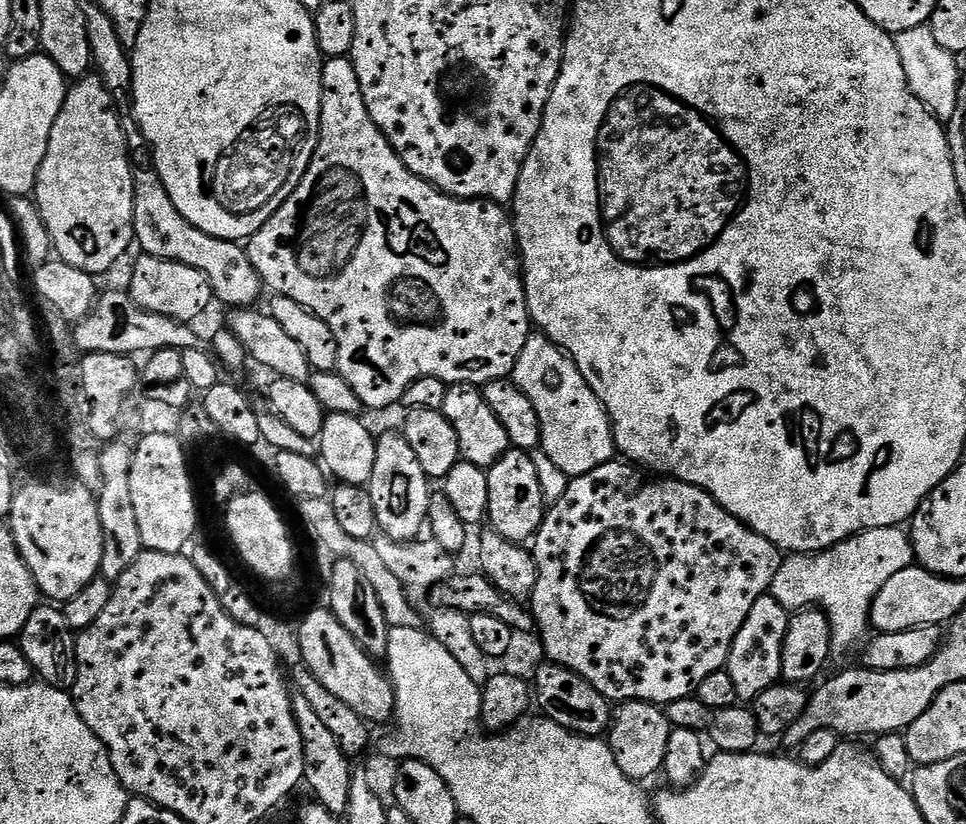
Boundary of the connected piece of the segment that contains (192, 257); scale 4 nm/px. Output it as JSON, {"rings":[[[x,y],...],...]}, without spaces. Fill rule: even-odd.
{"rings":[[[147,167],[141,172],[139,169],[134,175],[134,230],[132,235],[138,248],[140,244],[139,251],[145,256],[173,260],[179,264],[194,266],[194,270],[202,270],[202,274],[206,274],[206,278],[210,282],[213,297],[219,303],[221,300],[222,303],[229,304],[229,309],[239,310],[253,307],[257,303],[255,300],[259,298],[260,292],[262,293],[262,285],[260,276],[254,270],[247,251],[237,241],[214,238],[210,234],[198,230],[186,218],[182,218],[178,206],[174,206],[174,202],[170,202],[170,194],[166,194],[166,186],[155,167]]]}

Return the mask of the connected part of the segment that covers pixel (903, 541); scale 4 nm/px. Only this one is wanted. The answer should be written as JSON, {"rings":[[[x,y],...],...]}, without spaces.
{"rings":[[[903,527],[866,530],[826,549],[825,552],[785,555],[780,561],[778,574],[774,574],[770,595],[778,598],[778,602],[782,602],[782,606],[789,610],[819,606],[828,615],[832,627],[833,653],[848,652],[851,648],[859,649],[869,639],[872,603],[874,598],[878,598],[878,590],[882,590],[882,586],[886,586],[886,582],[890,582],[890,578],[894,578],[898,570],[913,567],[915,560],[911,535]]]}

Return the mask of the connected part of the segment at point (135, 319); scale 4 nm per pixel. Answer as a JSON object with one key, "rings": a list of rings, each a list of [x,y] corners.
{"rings":[[[127,291],[99,293],[96,306],[86,318],[75,325],[74,339],[81,353],[101,352],[102,354],[122,354],[135,357],[136,352],[151,354],[163,348],[197,347],[195,327],[184,324],[181,320],[166,318],[162,314],[147,312],[133,302]]]}

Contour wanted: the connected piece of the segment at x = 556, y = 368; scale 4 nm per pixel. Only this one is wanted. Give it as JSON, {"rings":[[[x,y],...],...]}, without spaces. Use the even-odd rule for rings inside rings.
{"rings":[[[543,334],[529,335],[510,377],[538,410],[542,449],[569,478],[590,474],[617,455],[612,419],[572,357]]]}

